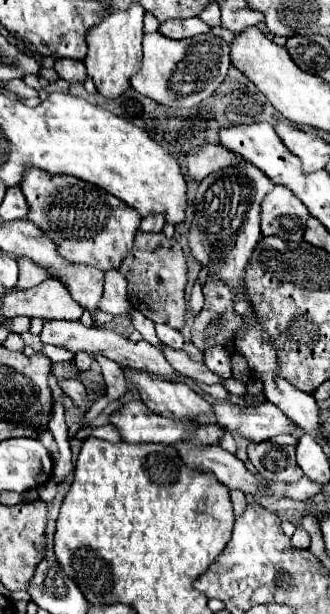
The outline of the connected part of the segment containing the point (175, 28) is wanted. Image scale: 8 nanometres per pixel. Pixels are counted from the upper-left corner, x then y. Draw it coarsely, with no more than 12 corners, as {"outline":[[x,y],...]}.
{"outline":[[172,19],[158,31],[170,39],[208,33],[202,19]]}

